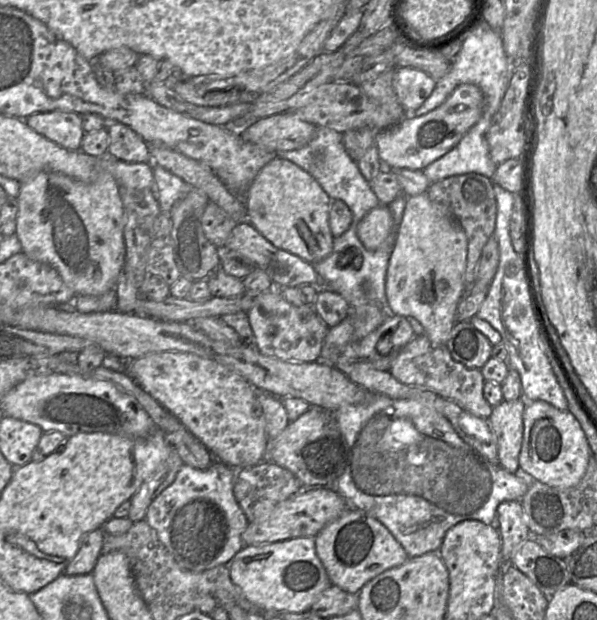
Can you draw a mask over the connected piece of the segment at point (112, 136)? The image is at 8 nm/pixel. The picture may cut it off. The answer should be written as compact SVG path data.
M108 122L106 128L108 154L129 163L151 162L148 144L133 129L119 122Z

